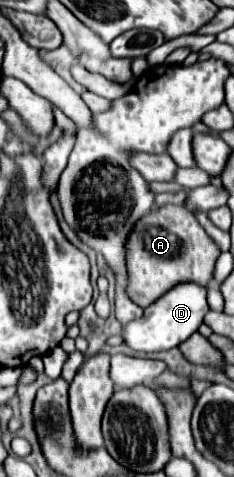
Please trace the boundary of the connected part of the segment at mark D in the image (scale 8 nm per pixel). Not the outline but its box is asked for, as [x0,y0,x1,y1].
[121,284,209,352]

